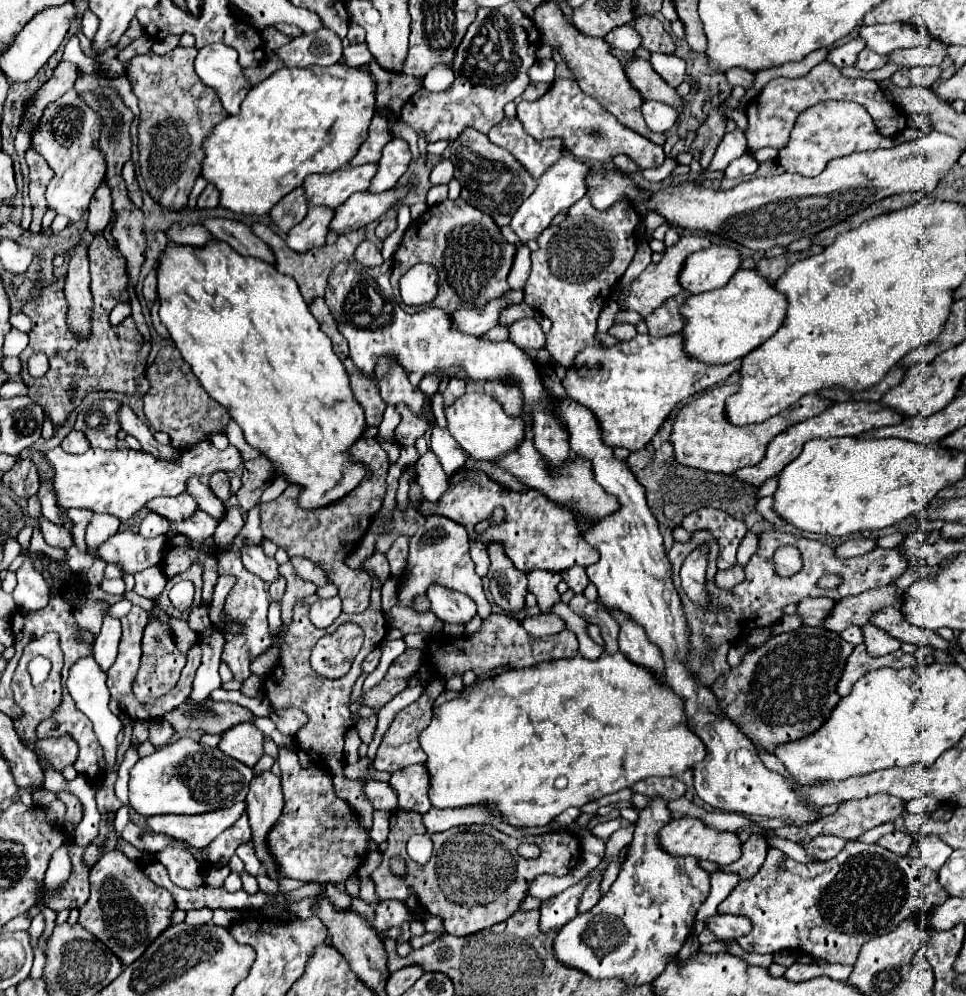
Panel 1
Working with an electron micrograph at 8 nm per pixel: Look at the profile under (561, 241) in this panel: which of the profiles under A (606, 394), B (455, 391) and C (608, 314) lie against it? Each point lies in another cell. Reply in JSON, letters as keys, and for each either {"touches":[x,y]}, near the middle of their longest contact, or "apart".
{"A":{"touches":[581,350]},"B":"apart","C":{"touches":[600,312]}}

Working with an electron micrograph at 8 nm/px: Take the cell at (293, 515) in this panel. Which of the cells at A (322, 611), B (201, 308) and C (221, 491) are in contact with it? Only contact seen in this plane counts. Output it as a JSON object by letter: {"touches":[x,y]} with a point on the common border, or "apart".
{"A":{"touches":[340,602]},"B":{"touches":[341,497]},"C":"apart"}

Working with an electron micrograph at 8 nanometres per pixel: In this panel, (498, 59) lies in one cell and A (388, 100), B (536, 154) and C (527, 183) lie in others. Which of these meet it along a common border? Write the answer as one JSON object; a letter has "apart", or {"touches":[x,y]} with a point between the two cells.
{"A":{"touches":[408,99]},"B":{"touches":[496,124]},"C":{"touches":[468,128]}}

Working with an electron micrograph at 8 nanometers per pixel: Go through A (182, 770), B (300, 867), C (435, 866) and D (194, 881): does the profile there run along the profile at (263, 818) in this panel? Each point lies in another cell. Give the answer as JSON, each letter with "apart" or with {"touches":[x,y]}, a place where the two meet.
{"A":{"touches":[248,789]},"B":{"touches":[273,825]},"C":"apart","D":"apart"}

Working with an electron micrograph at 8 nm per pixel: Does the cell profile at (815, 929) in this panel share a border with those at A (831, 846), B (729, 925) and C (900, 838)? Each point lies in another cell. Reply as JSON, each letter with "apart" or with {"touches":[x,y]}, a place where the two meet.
{"A":{"touches":[834,856]},"B":{"touches":[741,916]},"C":{"touches":[881,846]}}

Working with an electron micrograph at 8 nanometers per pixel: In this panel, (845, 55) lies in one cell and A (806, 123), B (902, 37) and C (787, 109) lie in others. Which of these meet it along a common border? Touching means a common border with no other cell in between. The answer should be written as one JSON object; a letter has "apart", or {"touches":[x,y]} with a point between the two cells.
{"A":"apart","B":{"touches":[864,40]},"C":{"touches":[834,63]}}

